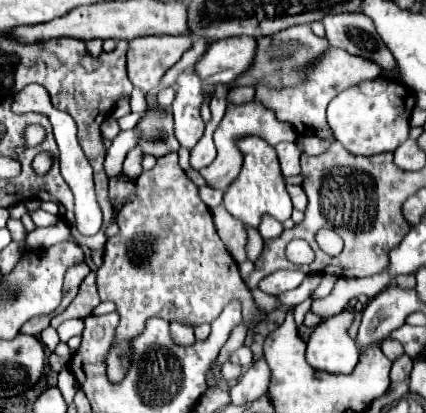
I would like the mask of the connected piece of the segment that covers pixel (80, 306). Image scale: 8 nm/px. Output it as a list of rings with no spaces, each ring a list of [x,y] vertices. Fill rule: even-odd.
[[[89,274],[89,276],[81,282],[79,294],[75,296],[75,300],[69,304],[69,308],[67,308],[61,316],[55,316],[55,318],[51,320],[51,326],[57,328],[61,322],[71,320],[71,318],[87,318],[99,302],[101,302],[101,300],[99,300],[97,286],[95,286],[95,274]]]

